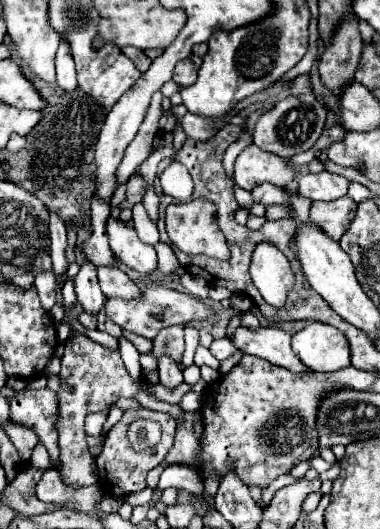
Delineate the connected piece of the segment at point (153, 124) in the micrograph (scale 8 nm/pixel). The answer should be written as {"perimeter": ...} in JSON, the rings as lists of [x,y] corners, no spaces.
{"perimeter":[[[156,92],[152,96],[152,104],[150,104],[150,108],[146,112],[146,118],[144,118],[134,142],[126,148],[126,154],[124,154],[124,158],[122,158],[122,162],[120,162],[118,170],[116,170],[118,186],[122,186],[134,174],[134,170],[150,156],[152,142],[154,142],[156,134],[160,132],[160,126],[158,126],[158,120],[162,116],[160,102],[162,102],[162,94]]]}

